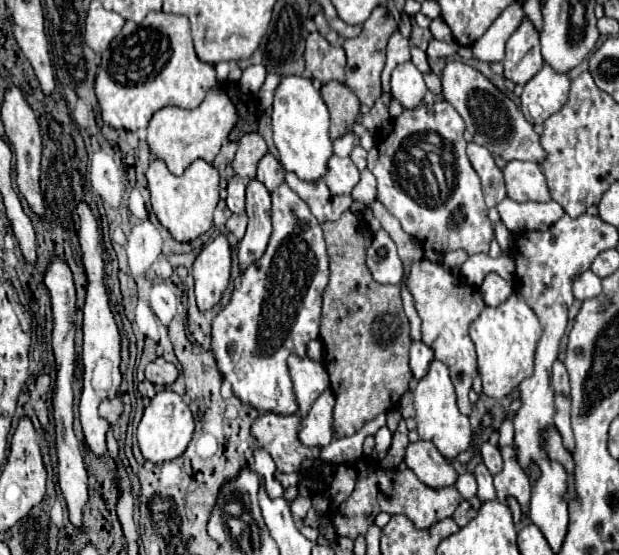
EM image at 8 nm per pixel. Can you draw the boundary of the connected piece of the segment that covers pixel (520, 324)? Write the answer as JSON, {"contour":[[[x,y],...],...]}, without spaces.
{"contour":[[[513,293],[499,307],[485,307],[477,321],[469,327],[471,341],[477,349],[479,375],[483,379],[483,393],[493,399],[501,399],[511,393],[523,379],[533,375],[533,353],[541,337],[541,325],[537,315],[529,309],[519,293]]]}

